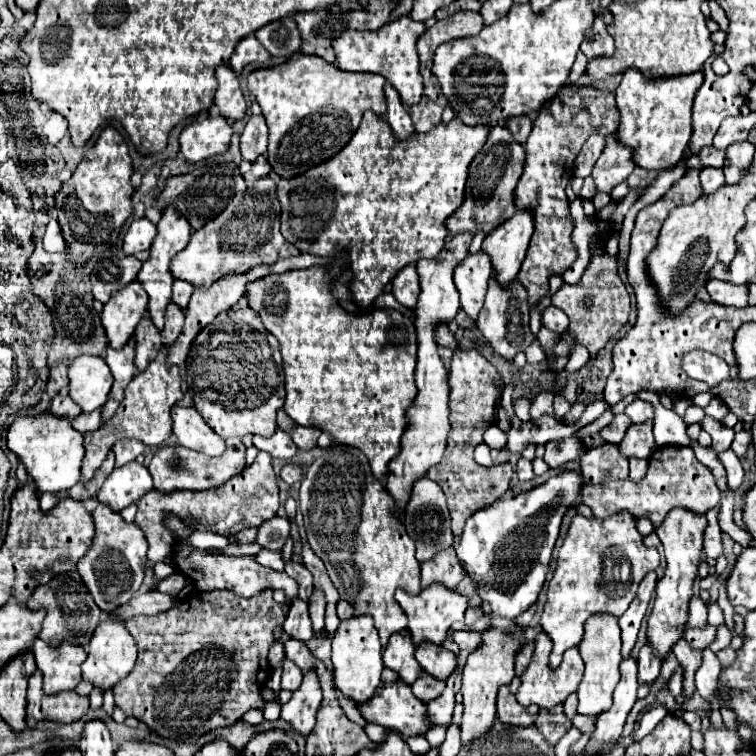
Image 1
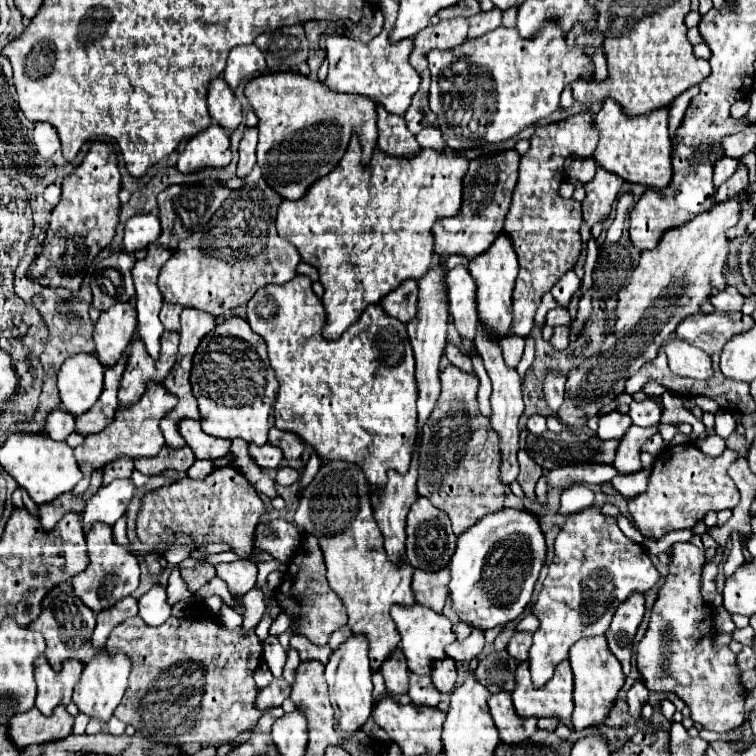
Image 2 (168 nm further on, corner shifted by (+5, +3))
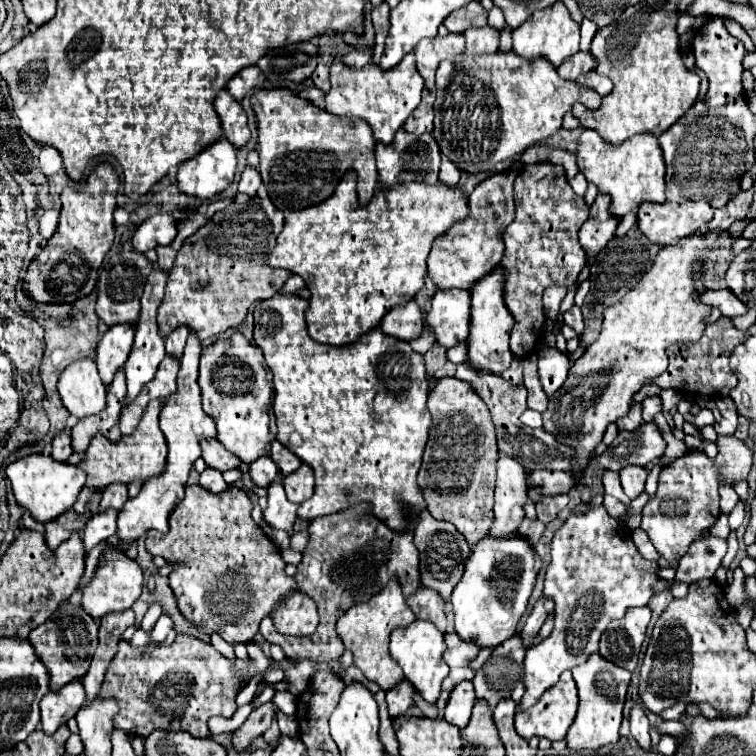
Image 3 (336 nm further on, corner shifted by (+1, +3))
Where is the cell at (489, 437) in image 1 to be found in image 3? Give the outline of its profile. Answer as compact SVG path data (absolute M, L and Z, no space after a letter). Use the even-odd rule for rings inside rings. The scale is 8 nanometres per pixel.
M466 341L461 342L447 351L447 358L454 364L466 362L468 360L468 348Z

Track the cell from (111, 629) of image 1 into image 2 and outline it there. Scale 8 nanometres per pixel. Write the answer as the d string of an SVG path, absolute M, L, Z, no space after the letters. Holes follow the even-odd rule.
M101 649L93 655L93 659L83 669L81 681L79 681L79 685L75 687L75 693L73 693L73 703L89 719L101 719L103 723L109 723L109 719L113 717L113 711L121 703L123 693L127 689L127 677L129 677L127 655L123 655L123 653L109 655L107 649Z

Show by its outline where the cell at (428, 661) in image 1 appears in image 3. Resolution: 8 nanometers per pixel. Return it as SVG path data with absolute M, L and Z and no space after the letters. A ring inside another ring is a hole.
M461 681L453 687L451 695L449 695L449 701L445 705L445 711L443 711L443 719L457 725L459 729L465 727L465 723L469 721L469 715L471 715L471 707L475 703L475 689L473 689L473 683L471 681Z

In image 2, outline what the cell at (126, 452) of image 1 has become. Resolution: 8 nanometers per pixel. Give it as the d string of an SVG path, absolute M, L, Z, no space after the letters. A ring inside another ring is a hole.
M129 457L117 459L103 469L103 485L109 485L113 479L129 479L133 473L133 461Z

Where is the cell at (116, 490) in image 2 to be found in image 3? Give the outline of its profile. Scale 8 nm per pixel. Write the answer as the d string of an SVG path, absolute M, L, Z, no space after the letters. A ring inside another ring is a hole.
M107 509L105 513L95 513L87 521L85 529L81 531L85 551L93 549L101 541L105 541L105 539L109 539L111 535L117 533L117 515L119 515L117 509Z

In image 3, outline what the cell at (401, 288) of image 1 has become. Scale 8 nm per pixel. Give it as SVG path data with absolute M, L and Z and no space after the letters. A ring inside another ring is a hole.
M411 299L405 305L393 307L383 319L381 319L381 329L387 335L397 335L405 341L417 337L423 329L423 313L417 305L415 299Z

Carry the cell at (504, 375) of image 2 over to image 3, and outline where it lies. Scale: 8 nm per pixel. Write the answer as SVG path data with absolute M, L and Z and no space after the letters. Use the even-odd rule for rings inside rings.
M499 453L497 461L497 489L495 489L495 523L491 527L491 535L511 535L517 531L523 513L523 503L527 501L527 483L525 483L525 471L521 463L517 463L513 457Z

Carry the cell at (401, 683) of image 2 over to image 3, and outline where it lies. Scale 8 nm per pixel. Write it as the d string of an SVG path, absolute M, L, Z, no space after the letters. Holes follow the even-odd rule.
M403 679L399 685L395 685L391 691L387 691L387 705L389 705L389 715L399 717L405 715L405 711L413 705L413 695L415 687L409 685L407 679Z

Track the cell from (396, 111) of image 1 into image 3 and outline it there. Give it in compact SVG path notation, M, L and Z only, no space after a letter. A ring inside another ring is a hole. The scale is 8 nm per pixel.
M403 127L397 131L395 139L391 145L377 143L375 147L377 155L377 169L381 175L381 185L391 187L393 183L409 183L409 181L427 181L435 183L437 173L439 173L439 147L429 147L419 141L417 135L405 131Z

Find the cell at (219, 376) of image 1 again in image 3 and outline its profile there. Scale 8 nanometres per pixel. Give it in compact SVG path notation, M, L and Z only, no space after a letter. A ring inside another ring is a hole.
M235 331L231 337L205 347L199 365L199 387L203 393L203 411L215 421L217 441L227 451L241 457L243 463L253 463L269 453L269 443L277 434L271 412L273 385L271 371L257 345L251 345L243 333Z

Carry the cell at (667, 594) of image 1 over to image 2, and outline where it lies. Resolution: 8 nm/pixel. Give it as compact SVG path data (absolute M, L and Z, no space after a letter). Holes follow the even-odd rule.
M675 543L669 575L651 611L647 633L637 649L637 669L649 691L675 693L691 709L693 721L703 729L725 733L745 721L745 685L737 667L737 655L727 645L717 645L715 611L701 595L701 567L705 551Z

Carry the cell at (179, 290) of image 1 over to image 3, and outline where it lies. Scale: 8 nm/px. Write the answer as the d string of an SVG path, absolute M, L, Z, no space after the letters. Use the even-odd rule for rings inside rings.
M187 325L175 327L175 329L167 335L167 341L165 341L167 353L171 353L171 355L175 355L175 357L181 357L181 351L183 351L183 347L185 347L187 335L189 335L189 327L187 327Z

